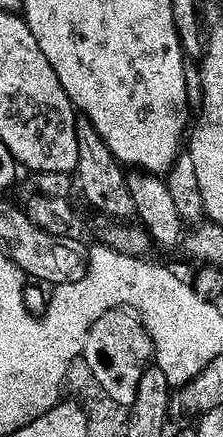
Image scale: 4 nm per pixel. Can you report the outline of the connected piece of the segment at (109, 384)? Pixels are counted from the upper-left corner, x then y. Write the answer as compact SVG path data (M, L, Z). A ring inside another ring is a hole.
M127 308L106 312L106 316L102 316L98 324L94 324L86 340L82 362L83 365L88 365L100 392L115 403L131 408L138 396L138 384L142 384L142 376L154 362L152 337L144 327L140 315Z

